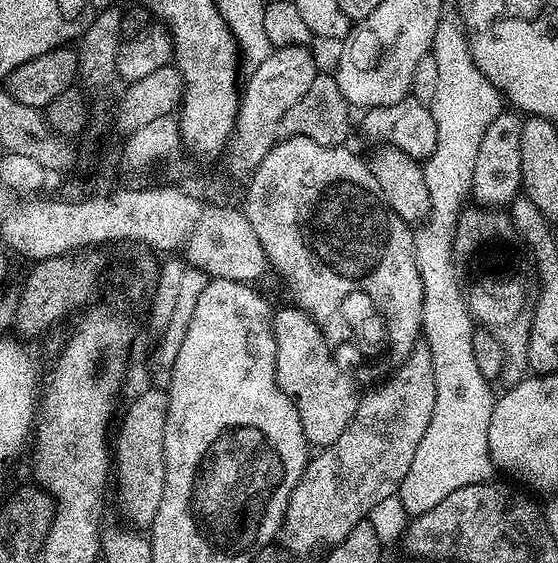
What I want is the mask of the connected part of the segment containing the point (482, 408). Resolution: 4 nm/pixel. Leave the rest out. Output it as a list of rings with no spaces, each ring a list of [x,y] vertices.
[[[441,22],[434,33],[432,51],[440,70],[430,104],[434,124],[437,125],[437,145],[422,163],[426,189],[430,189],[430,213],[415,228],[414,234],[418,273],[424,290],[422,333],[427,346],[432,348],[437,399],[434,401],[434,413],[426,425],[426,437],[422,437],[422,445],[418,445],[414,461],[410,461],[410,473],[406,473],[398,494],[386,497],[386,501],[378,501],[372,510],[370,521],[374,525],[374,533],[378,533],[385,545],[399,544],[403,540],[410,516],[434,509],[434,505],[438,505],[438,501],[446,501],[454,489],[491,480],[494,472],[488,452],[493,384],[482,377],[478,364],[474,362],[474,320],[468,310],[466,291],[452,246],[456,222],[466,206],[464,195],[466,199],[472,189],[478,145],[482,145],[486,125],[490,125],[490,121],[501,113],[502,96],[473,61],[463,26]]]

